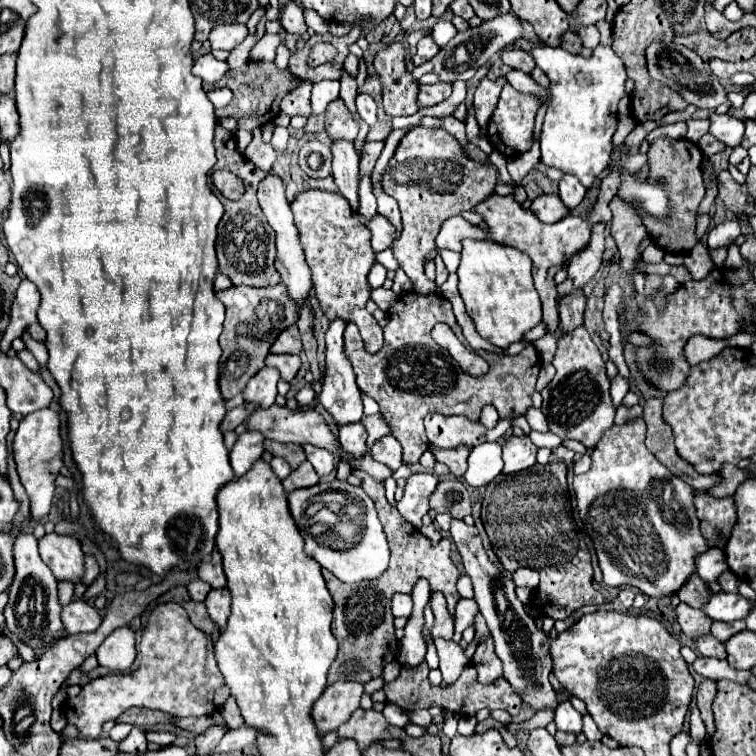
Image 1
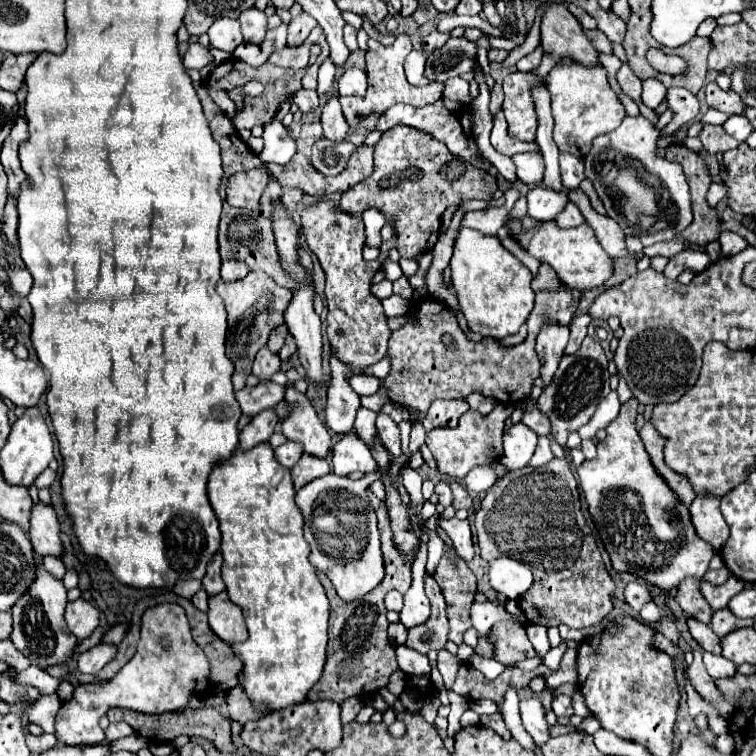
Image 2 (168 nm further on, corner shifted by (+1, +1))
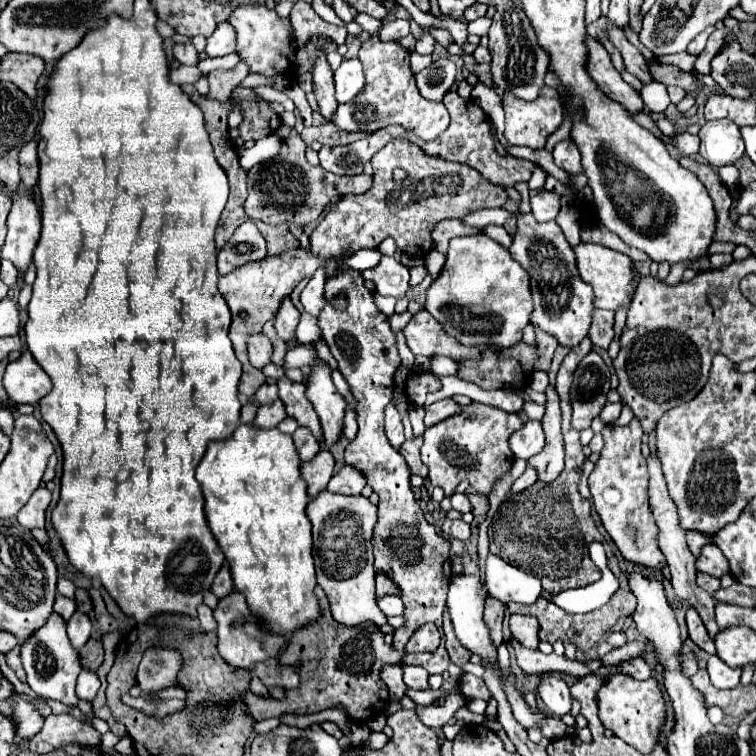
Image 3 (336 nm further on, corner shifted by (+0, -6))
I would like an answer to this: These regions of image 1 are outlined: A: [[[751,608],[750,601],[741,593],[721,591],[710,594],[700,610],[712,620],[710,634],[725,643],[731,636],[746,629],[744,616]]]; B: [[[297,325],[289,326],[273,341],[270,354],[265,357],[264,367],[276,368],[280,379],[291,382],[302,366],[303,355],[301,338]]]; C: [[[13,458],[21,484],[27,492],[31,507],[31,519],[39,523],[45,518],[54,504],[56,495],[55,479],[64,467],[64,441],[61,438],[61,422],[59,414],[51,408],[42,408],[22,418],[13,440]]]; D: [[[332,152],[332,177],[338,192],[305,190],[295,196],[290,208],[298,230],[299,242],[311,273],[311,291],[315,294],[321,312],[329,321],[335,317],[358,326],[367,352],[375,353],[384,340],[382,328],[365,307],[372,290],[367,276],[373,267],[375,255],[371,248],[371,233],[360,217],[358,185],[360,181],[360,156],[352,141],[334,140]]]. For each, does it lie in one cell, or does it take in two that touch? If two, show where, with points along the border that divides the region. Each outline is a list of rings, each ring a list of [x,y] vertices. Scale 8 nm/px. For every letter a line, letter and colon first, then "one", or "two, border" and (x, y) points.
A: two, border (743, 619), (737, 618), (728, 622), (722, 620), (712, 621)
B: two, border (270, 353), (289, 353), (300, 356)
C: one
D: two, border (338, 190), (348, 202), (352, 212), (359, 217)

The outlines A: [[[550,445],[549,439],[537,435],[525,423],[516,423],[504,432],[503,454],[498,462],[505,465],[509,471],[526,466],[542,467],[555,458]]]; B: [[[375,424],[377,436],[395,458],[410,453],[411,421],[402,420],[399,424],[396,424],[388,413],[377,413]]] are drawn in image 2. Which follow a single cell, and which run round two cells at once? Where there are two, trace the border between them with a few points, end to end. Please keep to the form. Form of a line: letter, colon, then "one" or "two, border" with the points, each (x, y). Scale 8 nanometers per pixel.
A: two, border (539, 436), (535, 443), (534, 452), (527, 463), (528, 465)
B: two, border (398, 424), (399, 444), (403, 453)

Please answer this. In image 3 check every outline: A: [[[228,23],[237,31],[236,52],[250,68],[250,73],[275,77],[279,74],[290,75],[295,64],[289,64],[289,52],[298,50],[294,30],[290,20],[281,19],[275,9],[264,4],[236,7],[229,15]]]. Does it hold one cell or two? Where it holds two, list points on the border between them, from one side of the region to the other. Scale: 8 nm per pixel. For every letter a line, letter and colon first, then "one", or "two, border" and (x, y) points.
A: one

